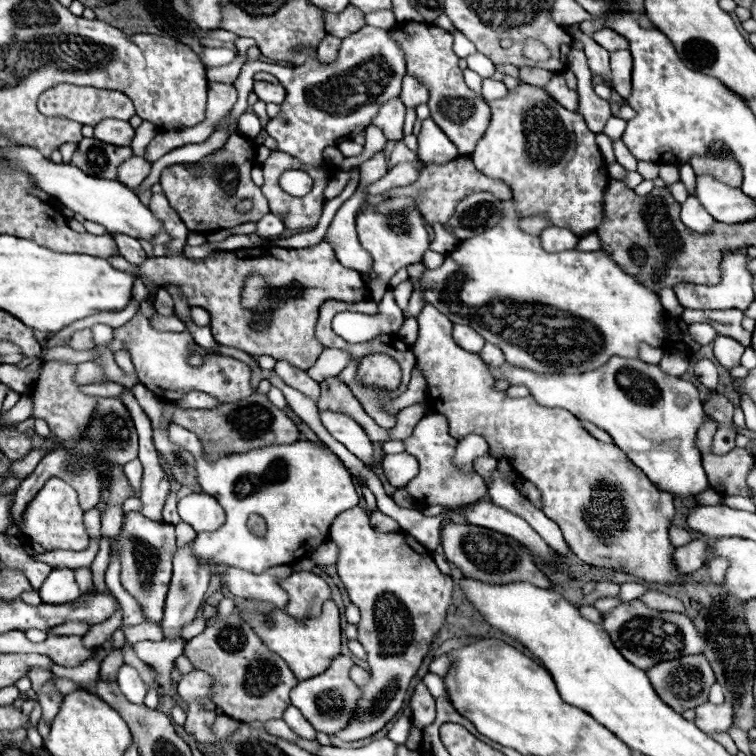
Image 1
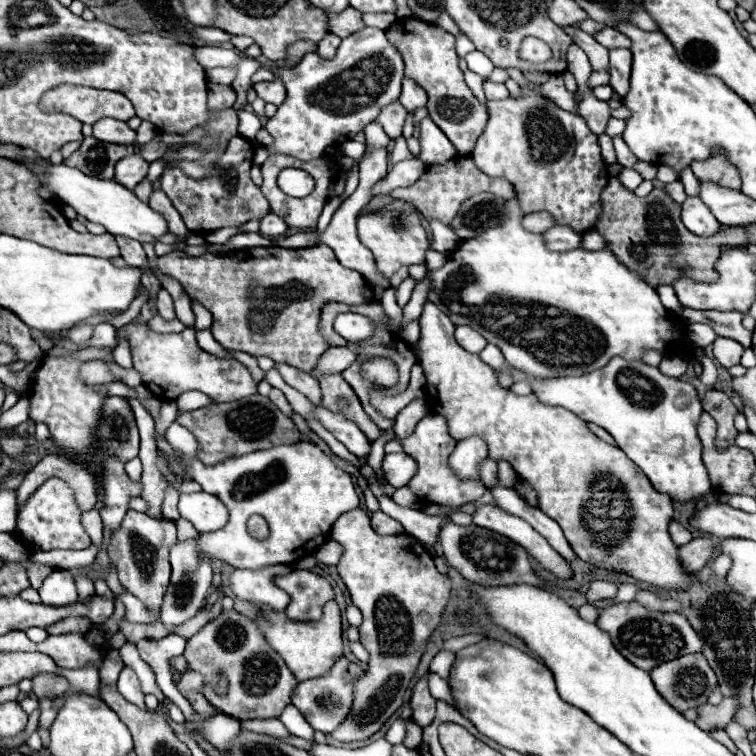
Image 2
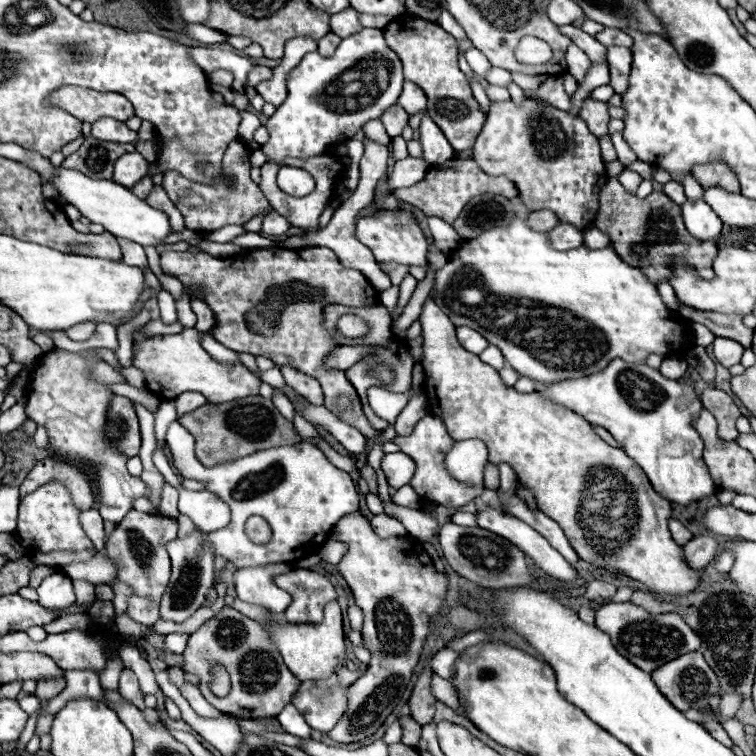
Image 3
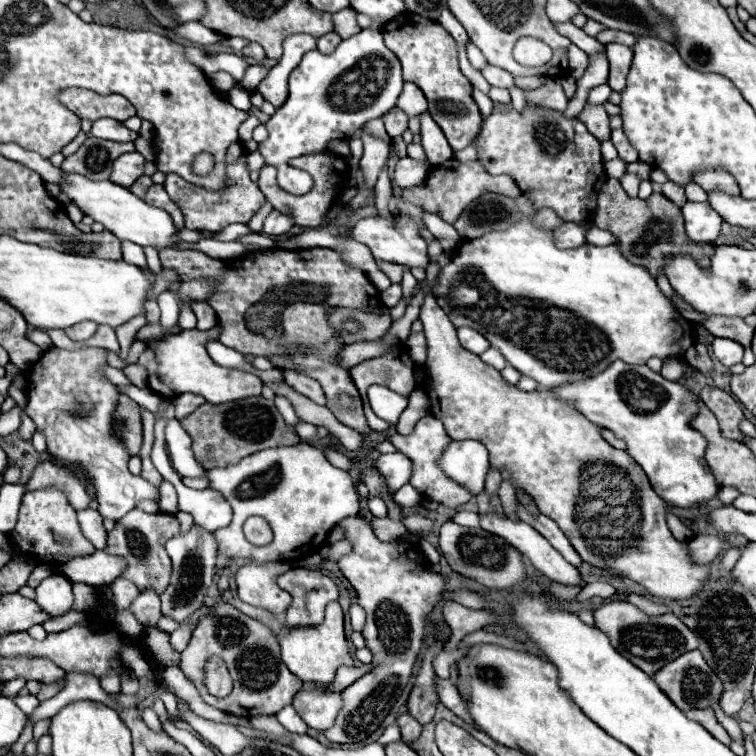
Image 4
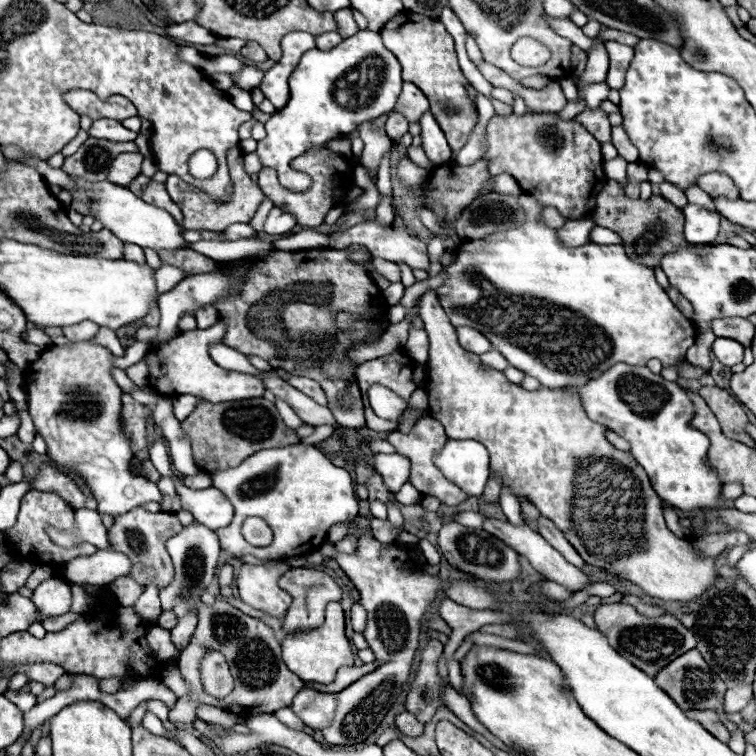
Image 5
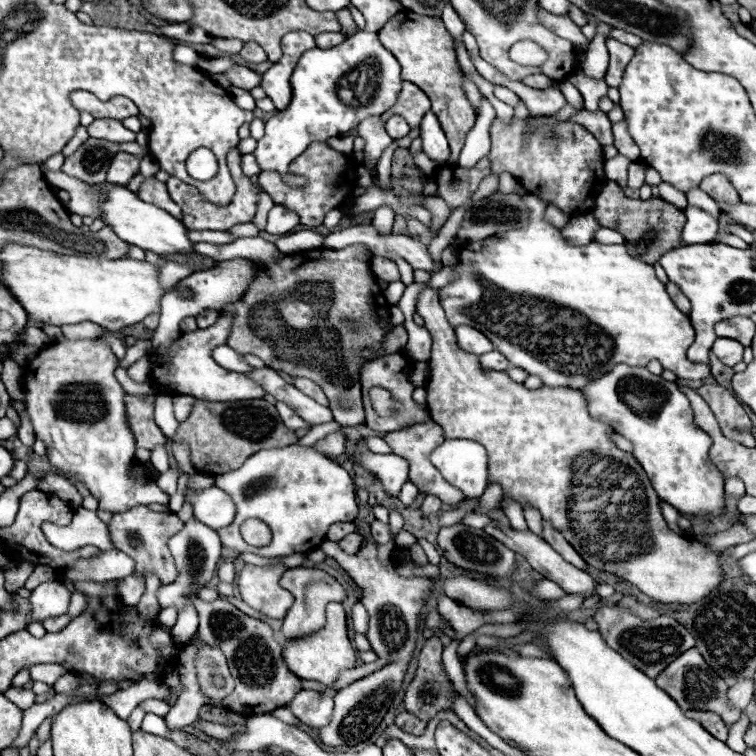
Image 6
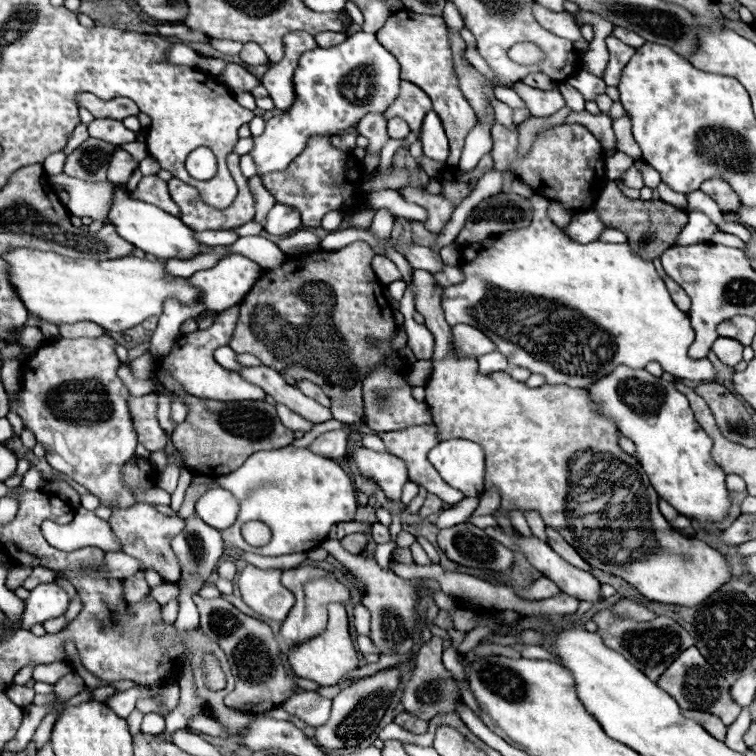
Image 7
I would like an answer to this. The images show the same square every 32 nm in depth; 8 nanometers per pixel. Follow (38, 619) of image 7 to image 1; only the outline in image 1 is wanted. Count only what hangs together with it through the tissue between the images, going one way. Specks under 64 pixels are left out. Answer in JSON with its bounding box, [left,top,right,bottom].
[40,566,80,604]

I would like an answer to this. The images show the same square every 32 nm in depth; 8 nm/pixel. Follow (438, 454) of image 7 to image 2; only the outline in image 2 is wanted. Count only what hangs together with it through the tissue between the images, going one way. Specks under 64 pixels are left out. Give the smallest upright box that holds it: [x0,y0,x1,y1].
[452,438,488,480]

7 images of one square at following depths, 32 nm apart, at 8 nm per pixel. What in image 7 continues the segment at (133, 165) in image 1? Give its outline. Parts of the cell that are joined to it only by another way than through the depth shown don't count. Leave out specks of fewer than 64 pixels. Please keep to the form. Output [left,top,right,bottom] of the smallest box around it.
[108,148,138,184]

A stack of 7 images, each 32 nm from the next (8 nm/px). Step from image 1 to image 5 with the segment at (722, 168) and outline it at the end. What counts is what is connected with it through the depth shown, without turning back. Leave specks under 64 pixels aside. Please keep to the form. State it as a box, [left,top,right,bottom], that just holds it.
[698,172,738,198]

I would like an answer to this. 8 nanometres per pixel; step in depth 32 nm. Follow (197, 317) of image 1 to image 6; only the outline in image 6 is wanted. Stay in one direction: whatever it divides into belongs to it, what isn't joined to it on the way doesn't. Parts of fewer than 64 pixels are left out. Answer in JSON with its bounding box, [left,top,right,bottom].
[196,310,220,328]

